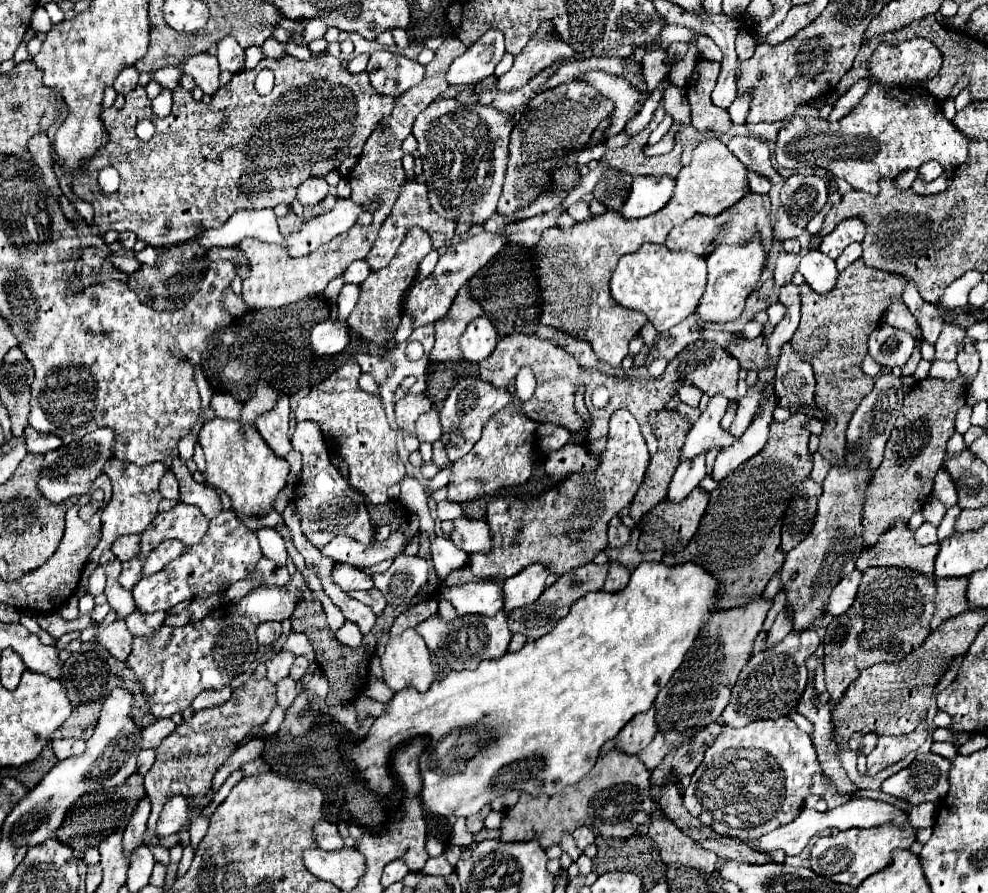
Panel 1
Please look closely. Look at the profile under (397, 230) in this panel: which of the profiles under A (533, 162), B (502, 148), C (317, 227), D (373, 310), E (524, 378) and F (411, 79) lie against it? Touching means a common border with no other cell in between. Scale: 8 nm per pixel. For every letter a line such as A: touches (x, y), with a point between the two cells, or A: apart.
A: apart
B: touches (432, 207)
C: apart
D: touches (402, 241)
E: apart
F: apart

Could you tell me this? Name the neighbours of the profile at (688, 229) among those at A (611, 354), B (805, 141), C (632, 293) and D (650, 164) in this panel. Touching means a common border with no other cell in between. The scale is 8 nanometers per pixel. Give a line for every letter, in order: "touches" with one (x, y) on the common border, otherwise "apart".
A: touches (702, 214)
B: apart
C: touches (684, 251)
D: apart

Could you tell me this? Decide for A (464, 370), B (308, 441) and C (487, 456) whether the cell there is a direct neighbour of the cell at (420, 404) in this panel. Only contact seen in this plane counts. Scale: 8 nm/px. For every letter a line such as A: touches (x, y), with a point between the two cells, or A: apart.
A: touches (429, 399)
B: apart
C: apart

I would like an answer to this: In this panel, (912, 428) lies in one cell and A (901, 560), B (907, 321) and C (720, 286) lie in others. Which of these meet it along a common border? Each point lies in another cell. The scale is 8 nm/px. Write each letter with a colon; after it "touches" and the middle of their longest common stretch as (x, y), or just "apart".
A: touches (883, 532)
B: apart
C: apart

